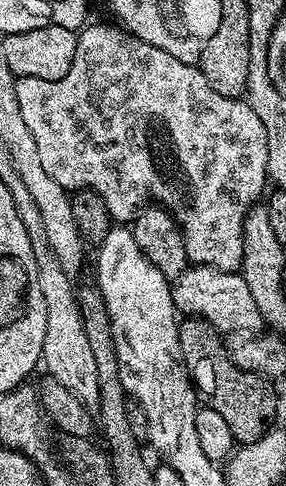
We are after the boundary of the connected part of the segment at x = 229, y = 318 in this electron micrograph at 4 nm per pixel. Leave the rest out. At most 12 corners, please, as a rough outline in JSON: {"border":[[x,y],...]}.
{"border":[[191,265],[174,278],[180,314],[226,335],[264,328],[242,272]]}

